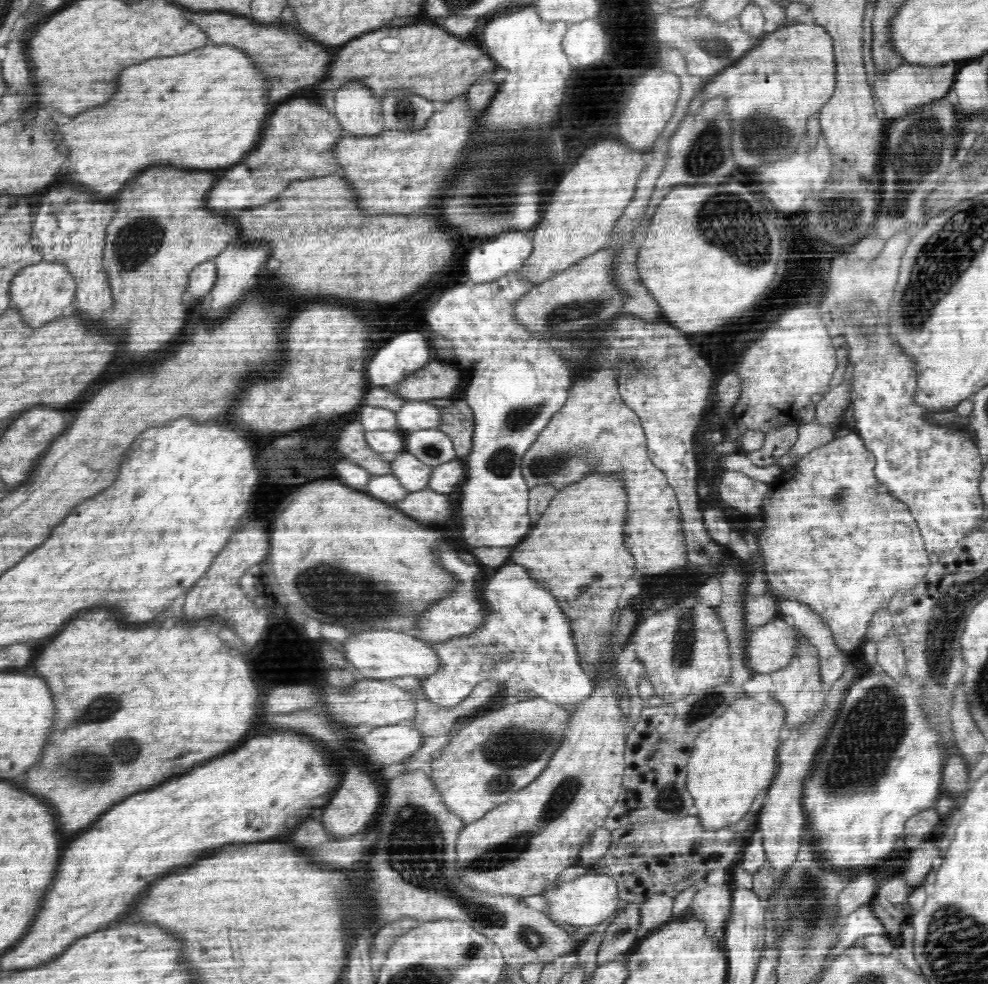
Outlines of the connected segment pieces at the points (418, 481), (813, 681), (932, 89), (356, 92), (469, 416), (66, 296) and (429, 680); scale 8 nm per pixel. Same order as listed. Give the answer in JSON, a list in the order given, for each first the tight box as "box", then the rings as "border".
[{"box":[390,451,434,492],"border":[[[406,451],[390,456],[390,467],[392,467],[391,474],[398,477],[402,487],[408,492],[418,492],[428,488],[430,474],[434,470],[433,466],[422,463]]]},{"box":[769,630,826,732],"border":[[[798,630],[799,636],[791,661],[781,669],[776,669],[769,675],[774,681],[774,688],[771,696],[775,696],[780,704],[786,709],[788,721],[787,732],[794,727],[799,727],[804,723],[809,723],[822,709],[823,702],[826,698],[826,691],[820,687],[821,676],[819,667],[818,649],[808,641],[808,636],[804,636],[804,632]]]},{"box":[870,63,956,119],"border":[[[902,63],[886,72],[876,73],[875,81],[870,88],[880,102],[886,119],[905,117],[926,103],[932,103],[951,90],[955,81],[956,64],[943,64],[940,68],[924,68],[924,65]]]},{"box":[335,81,386,135],"border":[[[348,81],[335,92],[335,115],[348,134],[377,135],[386,130],[381,101],[358,81]]]},{"box":[438,400,474,458],"border":[[[467,400],[454,402],[451,410],[444,410],[438,429],[452,439],[458,457],[464,458],[466,454],[470,454],[474,434],[474,415]]]},{"box":[8,261,77,324],"border":[[[40,261],[40,264],[28,265],[12,281],[8,290],[11,296],[10,308],[20,311],[25,324],[48,324],[58,320],[75,303],[77,282],[68,266],[60,261]]]},{"box":[422,562,594,708],"border":[[[512,562],[512,564],[504,564],[504,568],[500,568],[500,576],[496,576],[496,580],[492,580],[492,582],[484,582],[483,580],[480,586],[480,597],[482,597],[482,601],[484,601],[484,605],[486,605],[486,616],[484,616],[482,628],[468,636],[450,638],[450,640],[446,640],[446,642],[431,642],[432,648],[435,648],[436,653],[440,655],[442,666],[440,666],[440,670],[436,670],[434,674],[422,680],[422,691],[426,694],[427,700],[430,700],[430,702],[442,708],[455,708],[458,704],[463,704],[464,700],[467,700],[479,682],[488,679],[504,685],[506,690],[505,695],[507,696],[514,696],[518,692],[522,692],[522,690],[532,690],[532,692],[536,692],[537,697],[544,697],[547,701],[558,704],[573,704],[575,706],[578,703],[584,703],[584,700],[587,700],[588,696],[592,695],[592,692],[594,692],[594,684],[589,674],[580,664],[575,640],[574,637],[572,637],[572,629],[570,629],[570,619],[566,617],[564,610],[560,608],[558,598],[552,595],[552,592],[548,591],[548,588],[544,587],[544,582],[540,582],[540,579],[534,579],[534,577],[532,577],[532,572],[528,570],[528,567],[514,564],[514,562]]]}]

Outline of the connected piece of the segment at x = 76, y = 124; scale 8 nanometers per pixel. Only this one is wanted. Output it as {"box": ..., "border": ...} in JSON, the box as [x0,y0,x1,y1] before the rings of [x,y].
{"box":[58,44,272,196],"border":[[[208,44],[185,53],[176,53],[174,56],[145,60],[142,64],[128,68],[128,72],[124,72],[124,88],[120,88],[120,92],[116,92],[116,96],[112,100],[108,100],[108,104],[102,104],[100,108],[92,108],[88,112],[82,112],[72,122],[68,122],[64,128],[58,128],[58,131],[64,130],[64,132],[60,132],[60,135],[64,134],[62,138],[68,136],[67,146],[72,144],[72,160],[68,160],[66,176],[72,176],[72,180],[80,180],[80,182],[88,184],[88,188],[96,188],[96,192],[104,192],[104,196],[110,196],[110,194],[118,192],[120,188],[124,188],[124,184],[128,180],[132,180],[132,176],[136,176],[138,172],[142,172],[144,168],[148,168],[152,164],[180,164],[180,168],[222,168],[222,166],[236,164],[242,156],[246,155],[244,154],[246,150],[252,151],[256,144],[259,144],[266,120],[268,120],[268,112],[270,112],[268,92],[272,86],[252,62],[253,60],[248,54],[234,45]]]}

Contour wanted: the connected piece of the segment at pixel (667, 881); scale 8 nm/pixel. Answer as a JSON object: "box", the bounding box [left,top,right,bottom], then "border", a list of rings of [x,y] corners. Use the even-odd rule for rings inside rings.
{"box":[588,814,742,905],"border":[[[697,814],[694,816],[681,818],[680,820],[670,819],[666,822],[635,822],[631,825],[626,825],[625,827],[613,830],[611,833],[612,840],[610,840],[610,848],[608,848],[608,851],[606,851],[606,854],[604,854],[603,858],[600,858],[600,860],[596,860],[596,862],[592,862],[592,864],[590,864],[590,869],[588,869],[588,871],[596,871],[610,876],[617,883],[617,887],[619,888],[619,897],[621,898],[622,903],[626,904],[636,903],[640,905],[645,900],[648,900],[648,897],[652,896],[652,894],[665,894],[666,896],[670,896],[674,899],[677,894],[682,892],[682,890],[686,890],[686,888],[690,888],[692,885],[697,885],[701,879],[704,879],[704,876],[711,875],[710,870],[719,868],[720,872],[720,866],[722,866],[722,856],[714,856],[714,854],[720,854],[720,852],[724,852],[724,854],[728,854],[726,858],[730,858],[730,860],[732,860],[732,858],[736,856],[736,846],[738,846],[738,852],[740,852],[740,848],[742,848],[742,838],[738,838],[738,836],[736,836],[736,832],[734,832],[732,826],[714,830],[704,829],[704,827],[702,827],[702,821],[700,821],[700,817],[698,817]]]}

